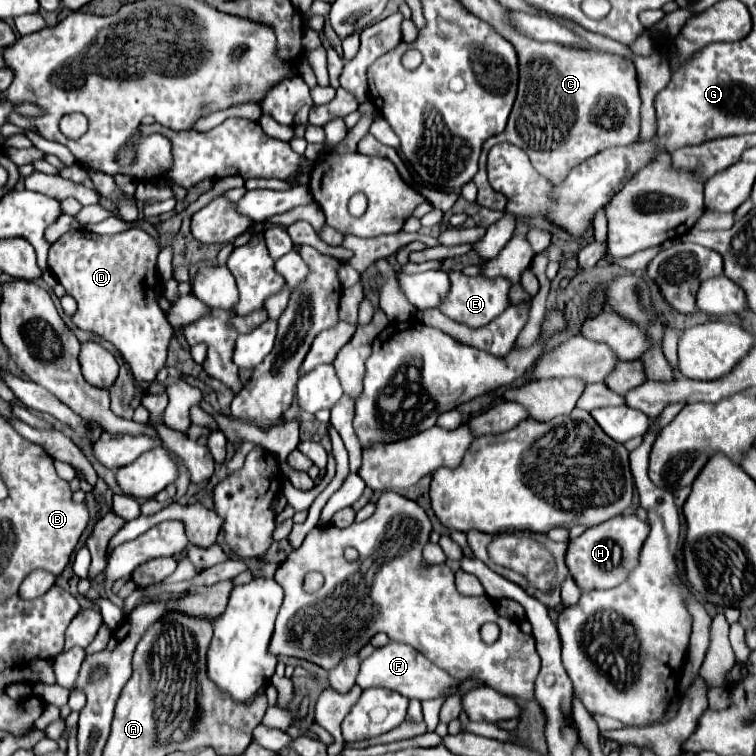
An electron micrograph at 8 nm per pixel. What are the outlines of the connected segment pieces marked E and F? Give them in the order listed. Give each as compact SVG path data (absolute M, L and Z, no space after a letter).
M459 271L449 273L449 279L451 279L451 289L449 289L447 297L443 299L443 303L439 303L439 307L437 307L449 319L477 329L477 327L491 323L493 319L497 319L507 309L509 287L507 287L505 279L489 281L489 279L483 279L483 277L465 277Z
M387 643L385 647L377 647L367 659L361 661L361 671L357 675L357 685L361 689L383 687L383 689L397 691L397 693L405 695L407 699L425 701L425 699L439 697L449 685L459 685L459 681L451 679L451 675L447 675L445 671L435 667L431 661L427 661L419 651L411 649L409 645Z

